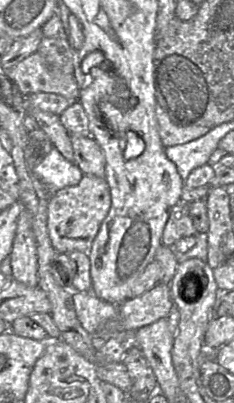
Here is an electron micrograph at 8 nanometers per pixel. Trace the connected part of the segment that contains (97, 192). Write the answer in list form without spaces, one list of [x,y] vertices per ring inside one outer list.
[[[84,175],[77,185],[62,188],[52,194],[47,207],[47,231],[55,251],[88,252],[110,206],[110,188],[106,178],[103,177]]]

